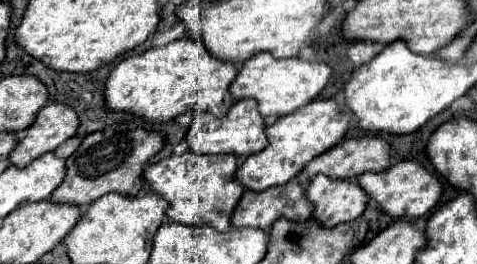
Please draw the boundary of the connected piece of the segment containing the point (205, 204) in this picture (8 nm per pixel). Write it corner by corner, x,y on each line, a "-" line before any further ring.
186,152
182,156
164,158
144,170
144,180
150,188
168,202
166,218
188,226
212,226
220,232
230,228
230,216
244,192
244,188
234,180
238,168
238,158
234,154
198,156

